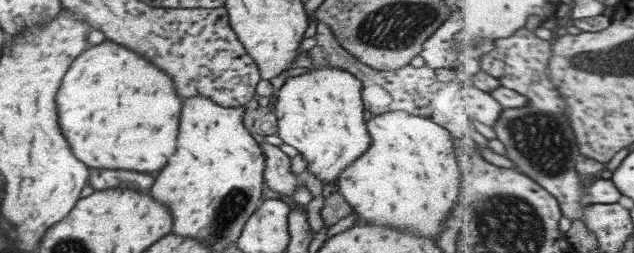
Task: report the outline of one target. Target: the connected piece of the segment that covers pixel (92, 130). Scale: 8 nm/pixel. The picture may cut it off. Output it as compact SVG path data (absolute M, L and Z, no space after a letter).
M104 40L96 46L87 46L79 56L73 59L73 64L67 68L65 76L62 76L61 86L58 86L55 93L55 104L57 108L57 126L61 130L61 134L65 136L73 156L77 160L81 160L87 168L99 168L99 170L129 170L129 172L157 172L167 164L167 158L175 152L175 134L177 134L177 120L179 120L179 100L173 92L173 82L169 76L165 74L157 66L153 66L149 60L145 60L143 56L139 56L137 52L131 52L129 48L115 44L111 40Z

